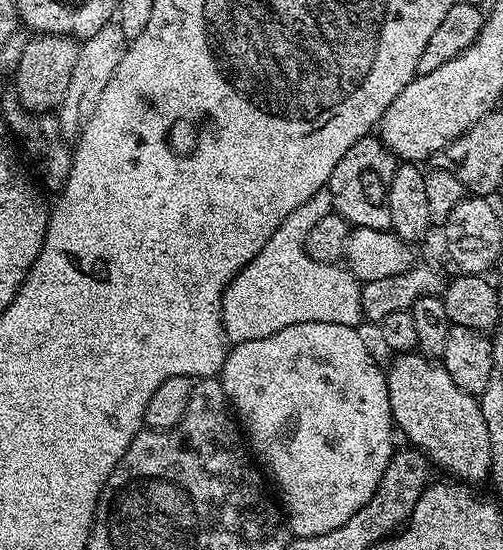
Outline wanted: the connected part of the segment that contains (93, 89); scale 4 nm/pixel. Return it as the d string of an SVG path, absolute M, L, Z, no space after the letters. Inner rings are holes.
M111 22L96 30L88 39L81 41L76 67L72 69L72 79L68 81L68 90L64 93L62 103L56 109L58 125L67 141L77 141L82 127L92 118L92 110L100 106L100 97L104 94L104 86L108 86L112 74L116 74L116 66L120 66L120 58L124 58L127 46L124 30L116 22Z

